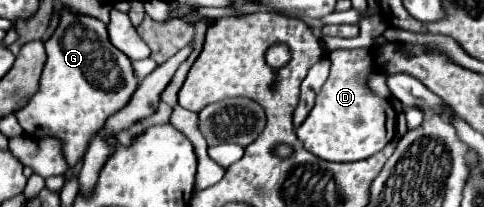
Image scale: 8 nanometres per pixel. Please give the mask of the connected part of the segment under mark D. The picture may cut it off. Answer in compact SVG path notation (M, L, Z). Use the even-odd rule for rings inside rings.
M370 48L356 50L332 50L328 52L332 62L330 76L316 96L316 104L310 110L302 126L296 128L298 140L304 148L328 162L358 162L380 152L396 136L396 110L388 98L380 98L368 86L374 72L374 58Z

